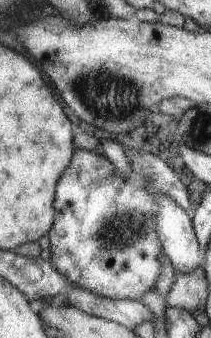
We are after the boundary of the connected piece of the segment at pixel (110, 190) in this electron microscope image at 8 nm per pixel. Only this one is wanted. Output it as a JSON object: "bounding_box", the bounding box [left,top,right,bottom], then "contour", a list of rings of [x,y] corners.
{"bounding_box":[44,149,162,301],"contour":[[[77,149],[71,165],[57,183],[54,205],[59,219],[55,219],[55,227],[51,227],[44,243],[49,249],[55,269],[59,269],[67,281],[77,283],[99,297],[128,301],[137,301],[143,293],[154,289],[155,281],[161,273],[161,261],[157,259],[157,253],[162,252],[159,238],[155,235],[153,219],[157,207],[149,191],[143,191],[133,175],[132,178],[123,179],[99,153]]]}

